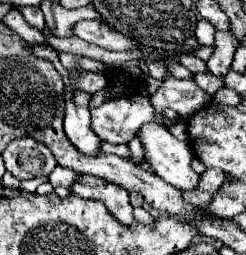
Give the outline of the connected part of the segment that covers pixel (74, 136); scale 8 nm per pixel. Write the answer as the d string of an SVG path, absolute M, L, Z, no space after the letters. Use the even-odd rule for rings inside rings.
M66 91L64 97L66 97L66 117L64 117L66 137L80 153L98 155L102 141L90 129L90 111L78 109L78 105L72 103L72 91Z

